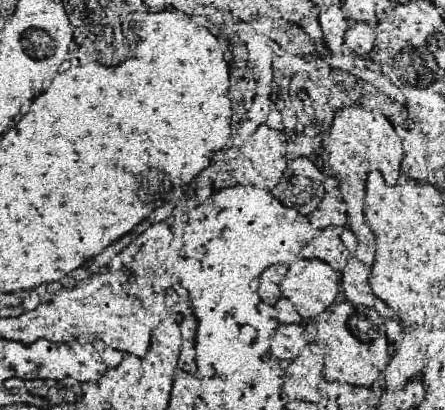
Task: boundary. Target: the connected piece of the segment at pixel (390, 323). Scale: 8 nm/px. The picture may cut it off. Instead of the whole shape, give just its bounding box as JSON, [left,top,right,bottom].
[386,319,404,343]

